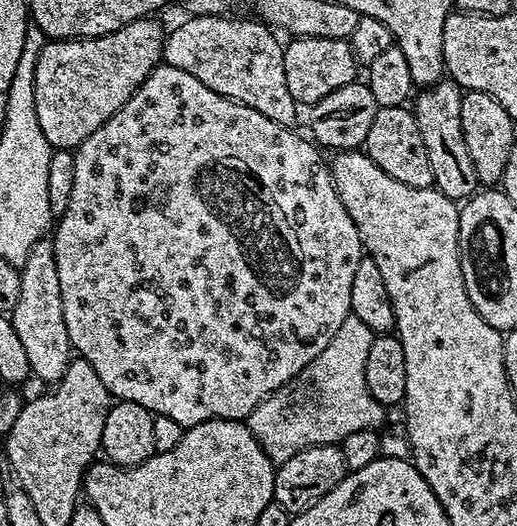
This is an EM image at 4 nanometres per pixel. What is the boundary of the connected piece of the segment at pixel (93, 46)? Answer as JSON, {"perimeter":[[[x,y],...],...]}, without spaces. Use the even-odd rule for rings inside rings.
{"perimeter":[[[153,17],[137,18],[124,24],[116,32],[105,34],[99,38],[64,38],[47,41],[46,47],[36,60],[36,116],[40,120],[40,128],[44,128],[44,140],[54,150],[74,150],[100,124],[104,124],[117,110],[129,100],[136,88],[144,84],[144,80],[163,61],[163,50],[167,31],[162,30]]]}

